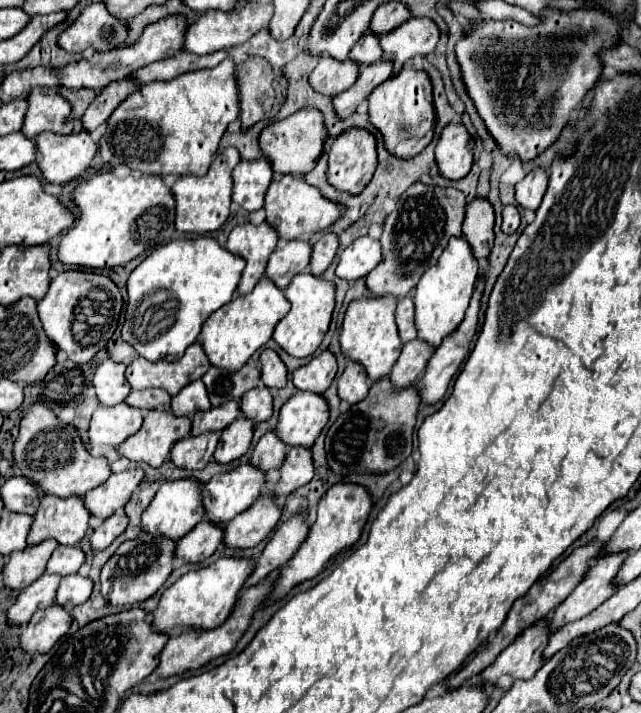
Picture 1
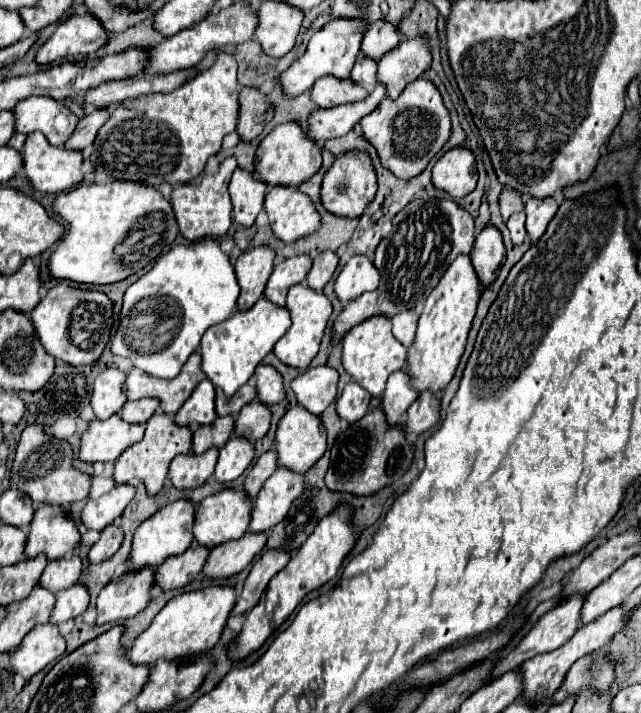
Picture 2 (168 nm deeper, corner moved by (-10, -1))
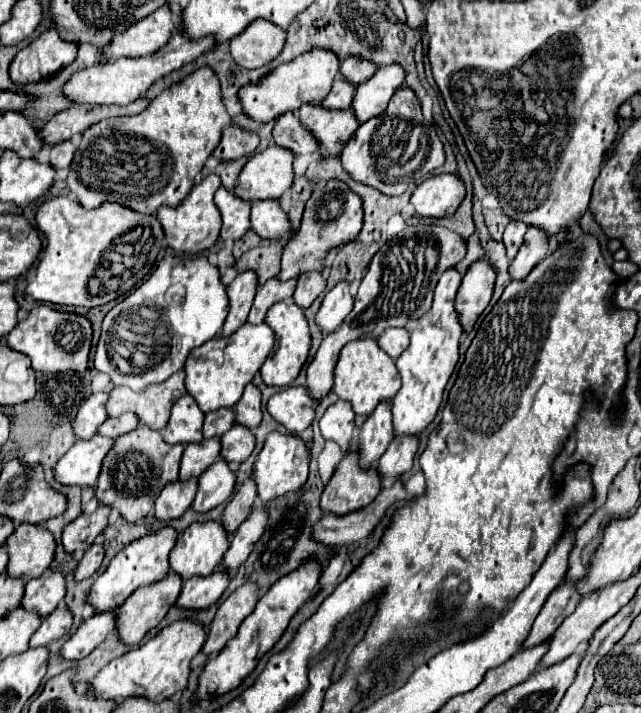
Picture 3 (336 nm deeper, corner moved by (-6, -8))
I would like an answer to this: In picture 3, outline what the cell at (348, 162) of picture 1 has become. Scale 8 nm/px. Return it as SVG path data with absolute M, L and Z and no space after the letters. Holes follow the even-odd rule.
M329 181L327 185L313 189L305 213L301 219L301 227L291 235L291 239L285 245L283 257L281 257L281 271L277 279L293 279L299 273L305 271L323 271L325 257L331 249L337 249L349 241L353 241L363 225L363 207L361 199L343 183L343 181Z

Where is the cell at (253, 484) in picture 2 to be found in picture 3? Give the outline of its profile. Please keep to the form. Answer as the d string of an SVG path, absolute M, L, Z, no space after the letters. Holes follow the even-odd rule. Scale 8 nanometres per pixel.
M247 479L239 487L239 491L233 495L233 499L229 501L229 505L225 507L225 511L221 515L221 525L227 531L227 535L233 535L239 529L239 525L247 519L247 515L251 513L251 505L253 505L255 497L257 497L255 481Z

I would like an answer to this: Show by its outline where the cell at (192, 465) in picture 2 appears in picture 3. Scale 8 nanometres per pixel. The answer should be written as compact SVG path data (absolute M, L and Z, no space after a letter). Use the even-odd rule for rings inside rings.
M197 479L169 483L155 501L155 519L171 521L179 519L193 503L197 493Z

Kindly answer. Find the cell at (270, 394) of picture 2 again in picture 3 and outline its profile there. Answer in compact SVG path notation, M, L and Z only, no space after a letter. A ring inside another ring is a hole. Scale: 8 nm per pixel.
M249 383L245 387L241 401L233 409L235 409L235 423L239 423L247 429L255 429L261 423L261 393L259 393L259 389L253 383Z

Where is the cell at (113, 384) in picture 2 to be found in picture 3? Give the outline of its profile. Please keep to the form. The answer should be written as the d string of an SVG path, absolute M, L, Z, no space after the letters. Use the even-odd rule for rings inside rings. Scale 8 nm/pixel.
M93 393L77 411L73 419L73 435L77 439L91 439L97 433L97 427L107 419L105 403L109 395L107 393Z

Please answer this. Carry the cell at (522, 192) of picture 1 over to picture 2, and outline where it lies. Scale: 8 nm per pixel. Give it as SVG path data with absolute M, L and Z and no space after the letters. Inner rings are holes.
M529 196L529 200L525 202L525 214L527 214L525 226L531 242L537 242L541 238L549 220L555 216L555 212L557 212L555 198L549 196L547 200L535 200L533 196Z

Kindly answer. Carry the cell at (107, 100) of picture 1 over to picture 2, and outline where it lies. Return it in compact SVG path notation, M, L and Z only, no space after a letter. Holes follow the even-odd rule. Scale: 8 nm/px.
M103 108L103 112L87 112L85 118L79 120L71 138L65 142L65 148L83 150L83 148L91 146L99 128L107 122L107 116L109 116L109 108Z

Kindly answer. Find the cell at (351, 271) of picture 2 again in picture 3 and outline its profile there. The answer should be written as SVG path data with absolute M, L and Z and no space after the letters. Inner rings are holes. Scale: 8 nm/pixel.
M343 281L325 295L321 309L315 315L315 323L325 335L329 335L343 323L343 319L351 313L351 309L353 297L349 295L349 283Z

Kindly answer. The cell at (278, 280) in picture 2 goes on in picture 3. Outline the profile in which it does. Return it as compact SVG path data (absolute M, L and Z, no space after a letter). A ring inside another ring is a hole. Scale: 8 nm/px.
M269 279L255 295L255 301L253 301L253 307L251 307L251 313L249 313L249 323L253 325L259 325L263 323L265 319L265 313L271 305L279 303L279 301L285 301L293 295L295 291L295 279L289 279L289 281L279 281L279 279Z

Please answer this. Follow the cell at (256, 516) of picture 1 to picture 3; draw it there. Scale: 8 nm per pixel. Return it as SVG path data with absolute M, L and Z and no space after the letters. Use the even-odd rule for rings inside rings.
M223 569L211 573L209 577L187 579L183 581L183 587L175 605L187 611L209 609L213 603L217 603L217 599L221 597L227 585L229 585L229 575Z

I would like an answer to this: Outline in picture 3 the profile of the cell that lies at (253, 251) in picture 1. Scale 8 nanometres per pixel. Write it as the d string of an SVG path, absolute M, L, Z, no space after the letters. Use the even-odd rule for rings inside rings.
M243 271L243 273L239 273L235 277L235 281L227 289L229 315L227 315L225 323L223 323L221 335L233 335L247 321L255 291L257 291L255 271Z

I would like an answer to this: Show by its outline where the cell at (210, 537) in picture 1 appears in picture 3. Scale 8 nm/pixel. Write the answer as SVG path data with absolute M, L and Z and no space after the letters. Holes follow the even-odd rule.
M169 573L165 579L153 583L153 585L147 585L147 587L139 587L117 611L115 611L115 617L117 617L117 637L121 643L125 645L137 645L153 627L157 627L161 623L161 619L167 615L169 607L177 601L179 597L179 591L181 591L181 585L183 581L179 579L179 575L175 573Z

